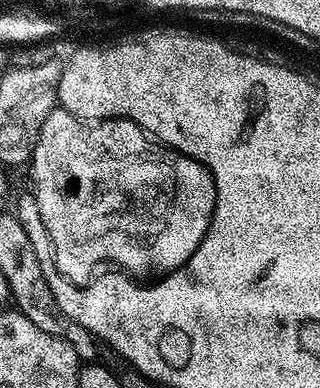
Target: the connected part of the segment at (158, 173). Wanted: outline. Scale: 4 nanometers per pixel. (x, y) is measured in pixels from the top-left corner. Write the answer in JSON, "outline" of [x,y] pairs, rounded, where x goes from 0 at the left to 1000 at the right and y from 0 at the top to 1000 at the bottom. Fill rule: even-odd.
{"outline":[[[175,276],[131,317],[125,353],[94,412],[97,430],[97,485],[116,513],[131,575],[153,598],[178,693],[203,719],[253,740],[278,732],[275,711],[322,673],[353,673],[438,714],[463,714],[472,704],[522,709],[550,701],[588,680],[631,626],[675,541],[675,464],[647,425],[581,402],[547,379],[506,371],[416,312],[353,307],[266,317],[244,307],[241,294]],[[200,358],[256,358],[256,394],[316,394],[306,461],[294,461],[294,472],[288,451],[256,451],[256,415],[238,405],[244,394],[169,384],[169,363]]]}

